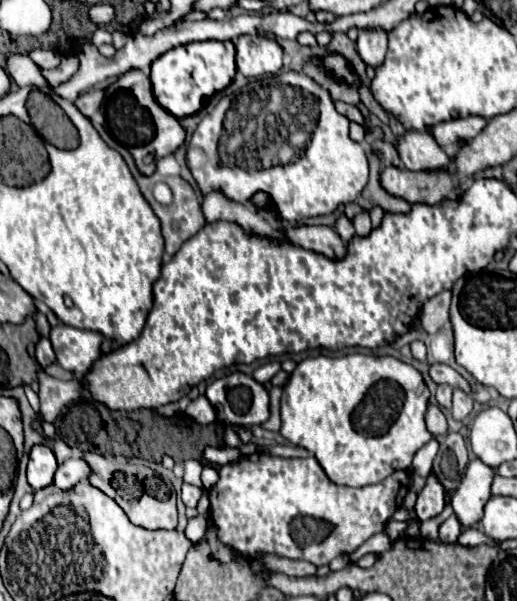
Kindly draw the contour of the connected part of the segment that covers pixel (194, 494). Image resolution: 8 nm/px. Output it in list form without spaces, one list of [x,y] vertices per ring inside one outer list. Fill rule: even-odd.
[[[184,483],[184,485],[182,485],[182,501],[184,501],[184,505],[186,505],[186,507],[196,507],[198,499],[200,499],[200,489],[194,487],[194,485]]]

